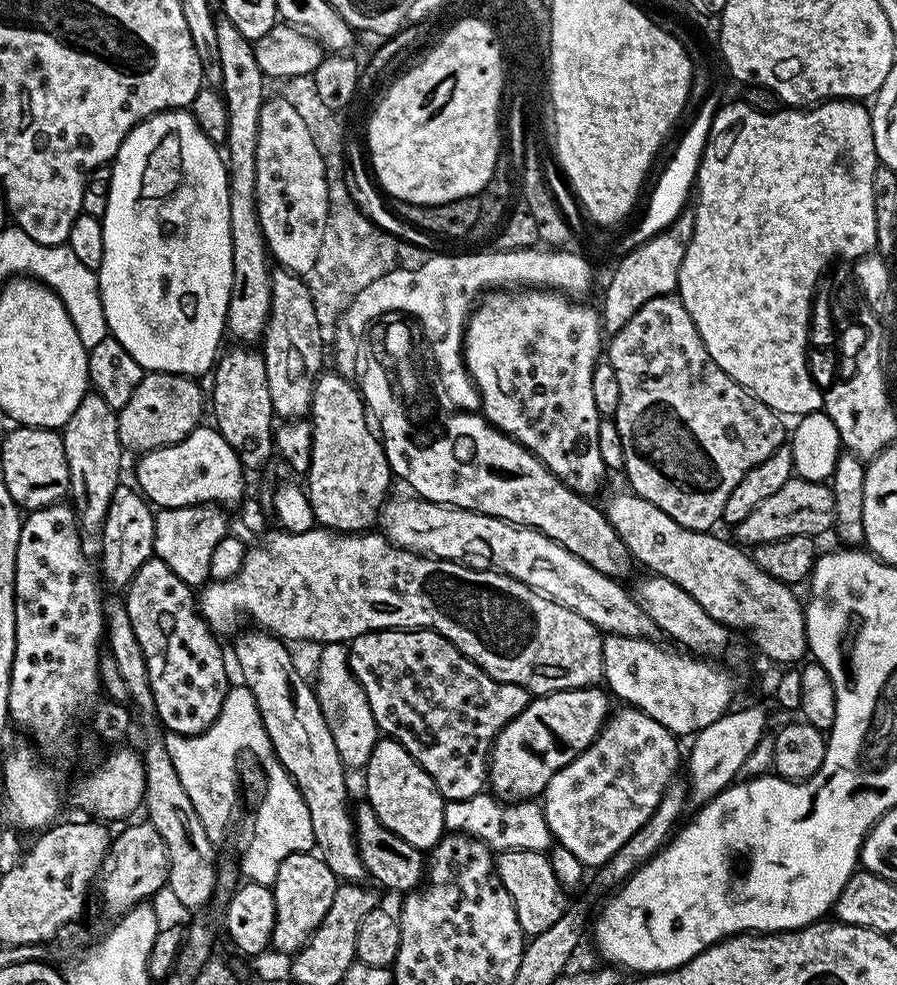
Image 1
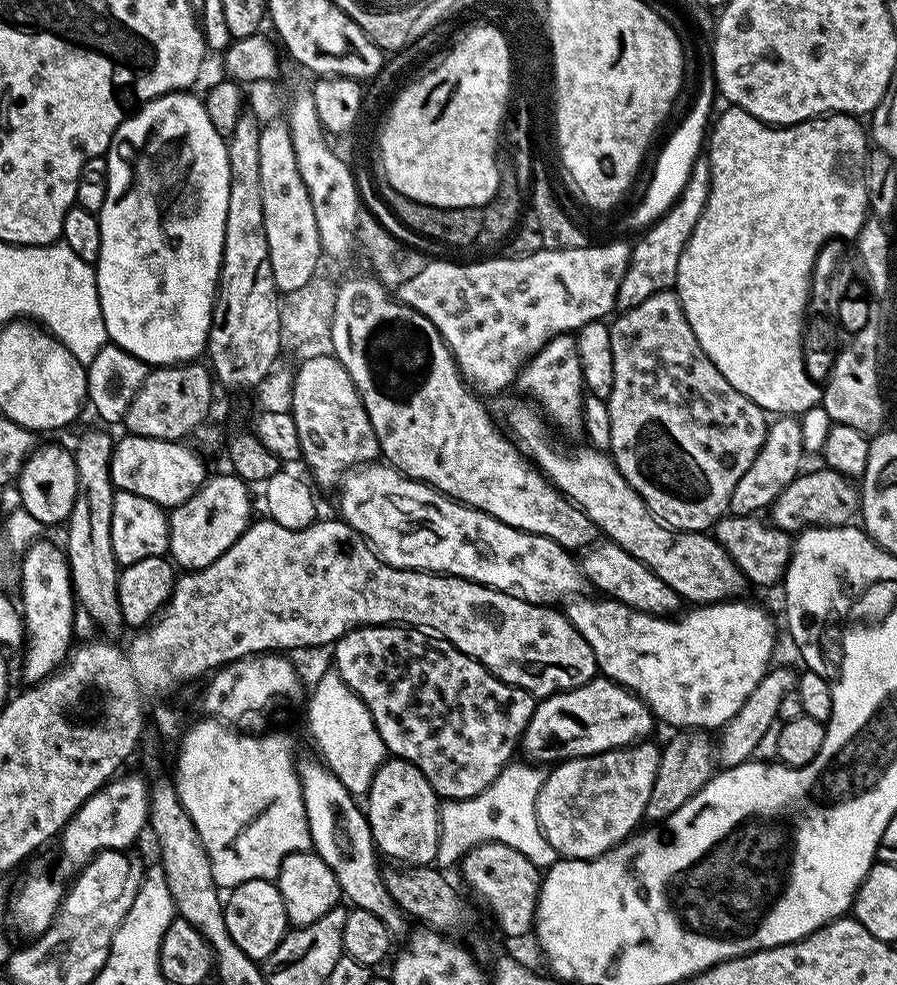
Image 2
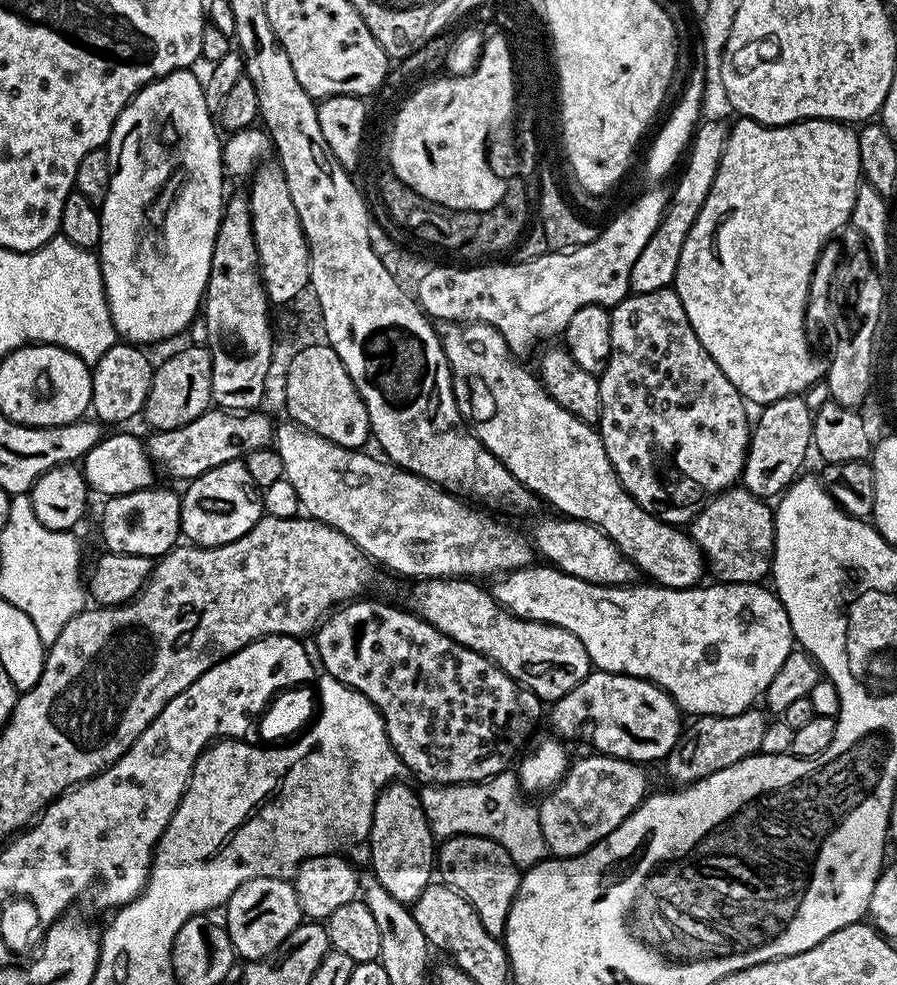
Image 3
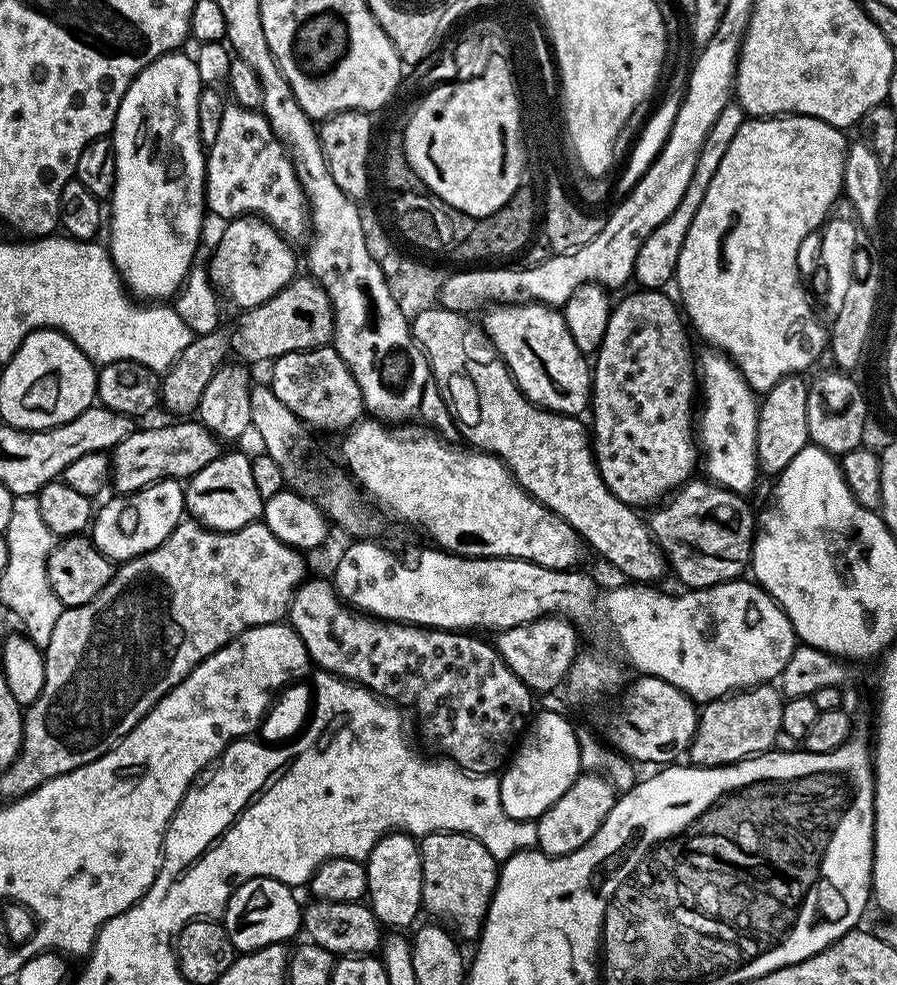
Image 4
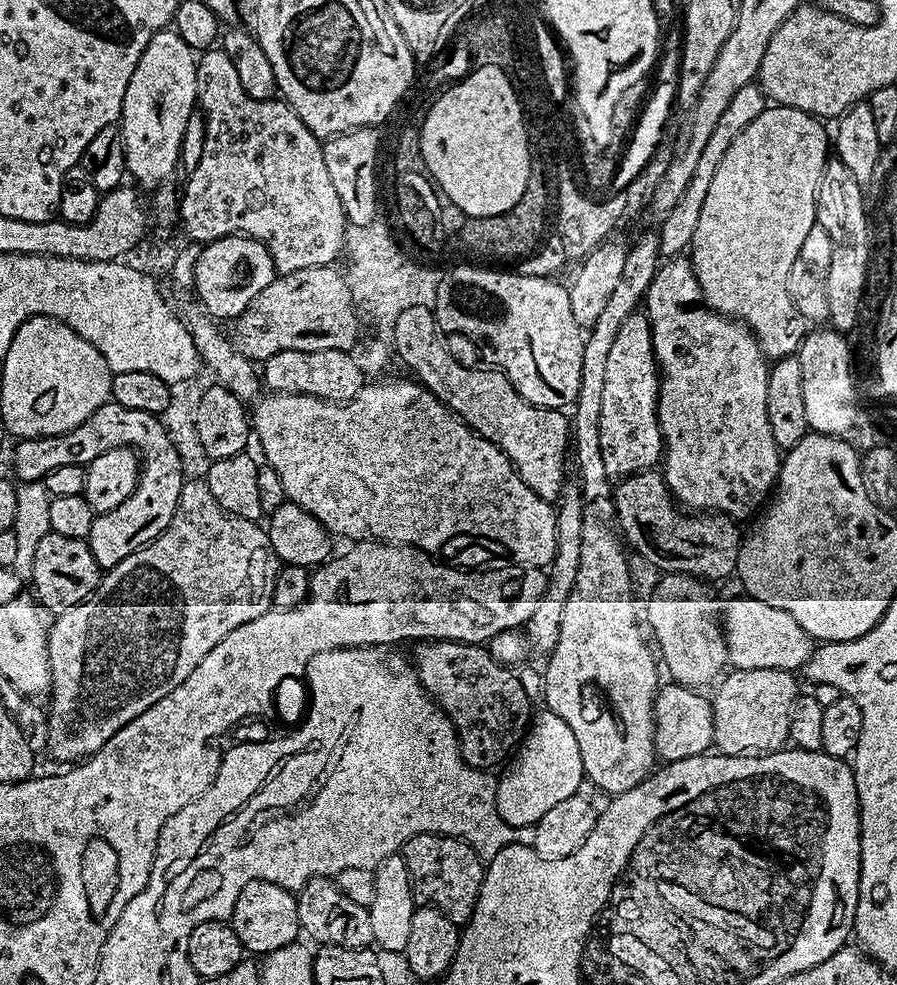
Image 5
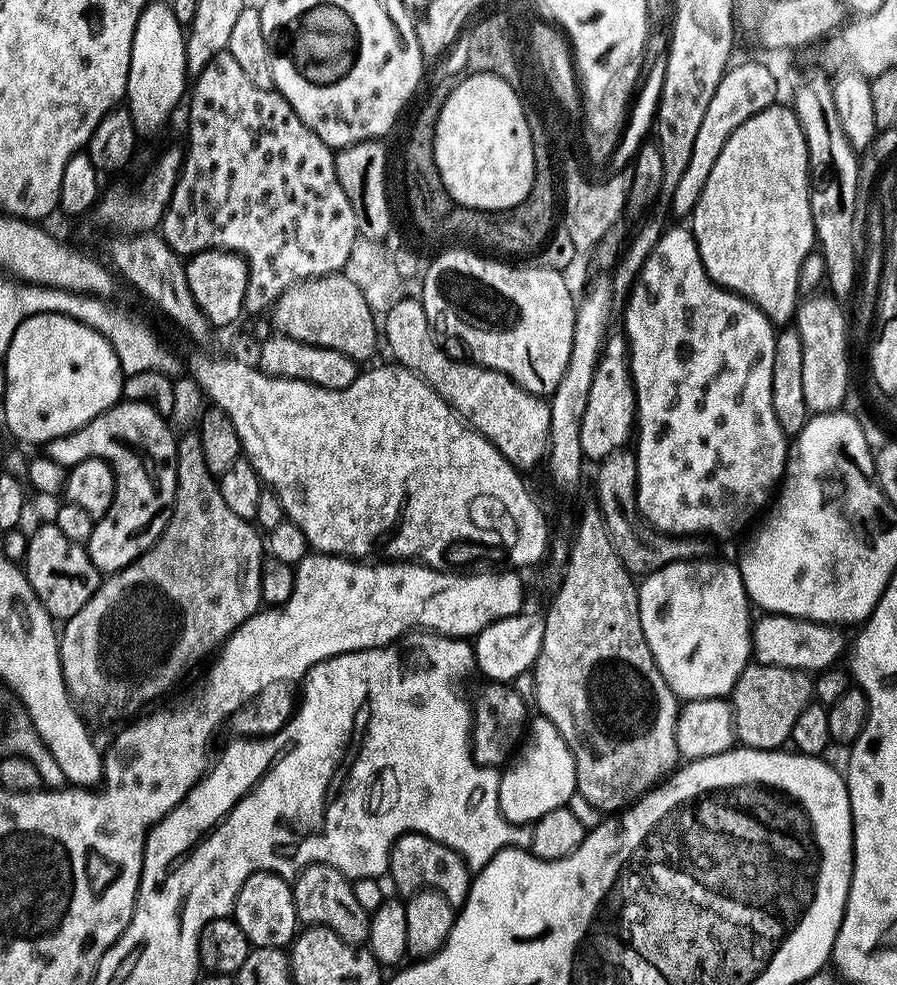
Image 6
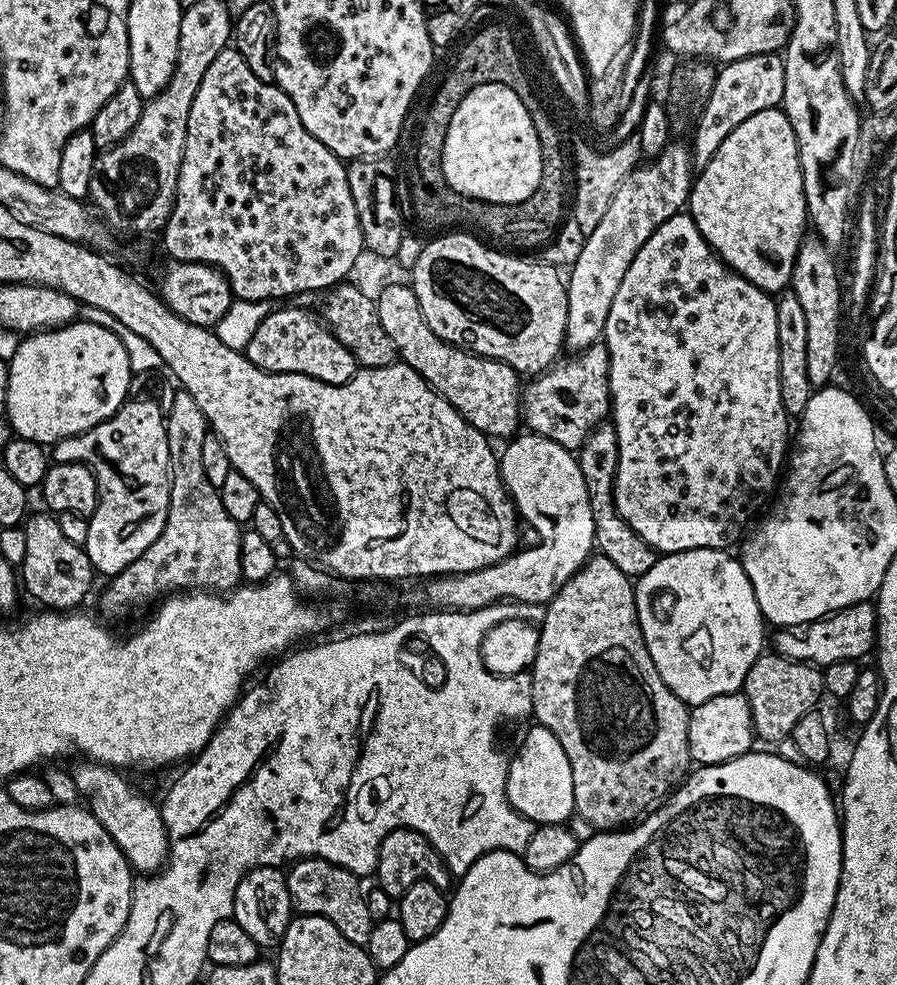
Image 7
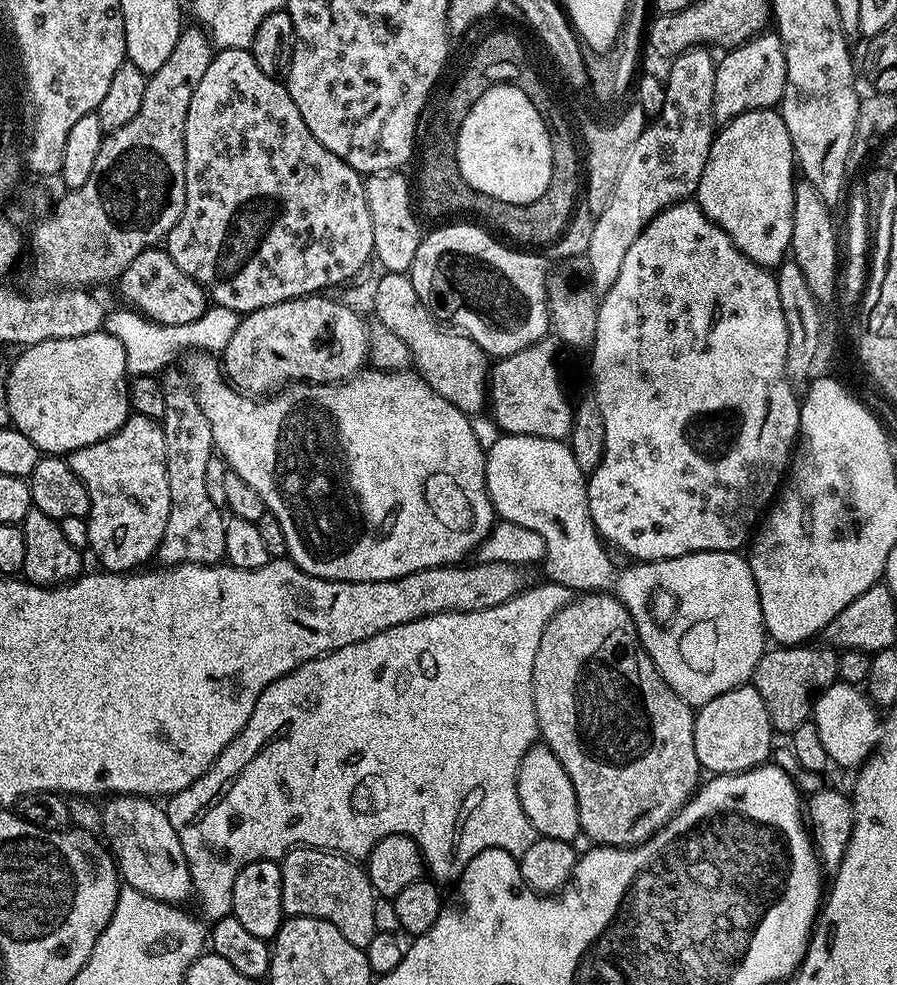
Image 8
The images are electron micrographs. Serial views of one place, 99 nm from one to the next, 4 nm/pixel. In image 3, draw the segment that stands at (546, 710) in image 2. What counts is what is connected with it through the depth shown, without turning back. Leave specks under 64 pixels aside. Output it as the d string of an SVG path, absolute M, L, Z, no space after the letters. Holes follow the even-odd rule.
M589 671L581 684L574 686L560 700L551 705L552 728L557 737L565 741L592 740L597 753L613 756L619 760L630 760L634 764L648 766L651 760L662 762L674 750L682 731L682 713L677 704L657 684L642 678L634 678L617 672Z

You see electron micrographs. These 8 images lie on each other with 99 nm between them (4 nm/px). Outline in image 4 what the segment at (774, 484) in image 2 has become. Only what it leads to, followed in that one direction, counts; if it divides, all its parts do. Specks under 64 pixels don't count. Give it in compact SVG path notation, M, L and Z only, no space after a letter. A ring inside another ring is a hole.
M803 375L787 376L768 392L763 393L759 401L758 438L756 439L756 462L761 473L769 478L779 476L790 461L802 449L809 447L808 427L806 426L806 402L808 401L809 381Z

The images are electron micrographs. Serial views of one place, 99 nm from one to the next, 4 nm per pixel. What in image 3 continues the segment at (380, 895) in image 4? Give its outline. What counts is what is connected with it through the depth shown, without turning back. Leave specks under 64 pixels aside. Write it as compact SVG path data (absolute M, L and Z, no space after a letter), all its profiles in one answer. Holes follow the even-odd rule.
M389 782L378 794L372 811L371 875L398 902L411 905L434 880L434 837L417 789L401 782Z

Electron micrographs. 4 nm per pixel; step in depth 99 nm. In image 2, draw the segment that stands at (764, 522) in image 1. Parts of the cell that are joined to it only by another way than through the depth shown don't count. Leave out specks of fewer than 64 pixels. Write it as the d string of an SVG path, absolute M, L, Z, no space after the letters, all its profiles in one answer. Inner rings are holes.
M819 467L813 472L801 471L794 482L790 482L790 486L778 494L770 509L771 523L777 528L789 534L799 534L806 528L842 528L859 517L860 489L857 481L838 474L838 470L833 468Z

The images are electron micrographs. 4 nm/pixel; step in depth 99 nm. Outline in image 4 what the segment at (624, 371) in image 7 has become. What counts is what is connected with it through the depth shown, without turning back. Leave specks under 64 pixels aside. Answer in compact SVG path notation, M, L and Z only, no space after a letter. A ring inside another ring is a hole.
M719 350L707 351L698 356L698 388L702 400L704 396L704 409L698 412L698 444L701 449L704 447L703 475L719 487L748 494L758 477L758 396L725 353Z

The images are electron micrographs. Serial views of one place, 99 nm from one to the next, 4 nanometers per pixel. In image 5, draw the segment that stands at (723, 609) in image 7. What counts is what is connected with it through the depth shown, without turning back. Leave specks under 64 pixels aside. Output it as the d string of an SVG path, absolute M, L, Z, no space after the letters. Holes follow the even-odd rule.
M664 574L659 578L661 580L648 600L648 624L660 643L663 667L664 664L668 667L672 675L669 677L675 683L685 686L715 681L725 671L729 659L728 645L722 639L722 628L718 623L718 604L716 608L715 598L708 593L709 585L679 574Z

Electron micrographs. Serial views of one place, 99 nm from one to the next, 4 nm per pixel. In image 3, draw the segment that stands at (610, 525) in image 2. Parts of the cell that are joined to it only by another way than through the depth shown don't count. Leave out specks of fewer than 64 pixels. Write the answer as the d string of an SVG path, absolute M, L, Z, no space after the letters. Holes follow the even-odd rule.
M444 322L439 325L438 331L452 371L452 393L457 413L468 419L467 427L472 435L482 442L486 450L490 450L490 454L494 454L494 458L498 458L498 462L502 462L502 466L506 466L506 470L510 470L510 474L514 474L514 478L518 478L518 482L522 482L522 486L529 488L537 498L545 496L560 511L557 513L601 528L616 543L618 550L622 550L622 554L626 554L626 558L630 558L630 562L659 587L694 588L705 579L706 561L691 535L638 506L635 498L620 485L599 431L570 414L570 410L558 406L539 379L533 373L531 376L516 361L519 359L508 349L498 330L489 324Z

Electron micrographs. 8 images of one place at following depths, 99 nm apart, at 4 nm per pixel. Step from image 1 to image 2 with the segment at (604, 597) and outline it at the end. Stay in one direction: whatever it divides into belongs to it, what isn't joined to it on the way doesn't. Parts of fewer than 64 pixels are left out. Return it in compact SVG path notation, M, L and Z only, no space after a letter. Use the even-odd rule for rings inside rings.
M373 462L348 469L337 485L336 494L339 510L337 513L342 521L364 537L381 560L395 568L418 569L462 577L464 580L476 581L488 588L498 589L511 597L530 601L531 604L545 606L557 603L556 600L560 596L576 596L589 589L589 582L577 559L553 539L507 526L484 511L466 507L428 484L418 483L402 475L387 463Z

